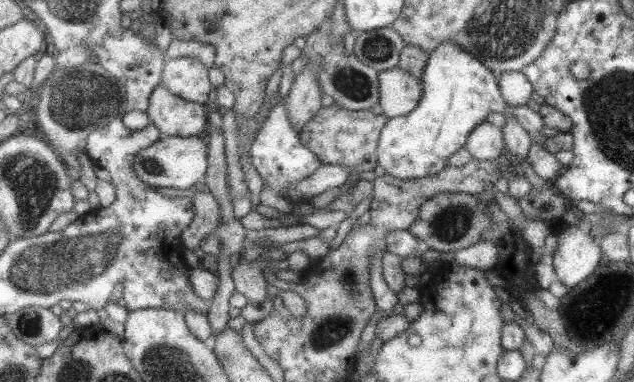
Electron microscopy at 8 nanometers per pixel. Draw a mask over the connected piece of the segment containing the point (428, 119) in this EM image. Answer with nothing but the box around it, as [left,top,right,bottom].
[376,43,549,181]

